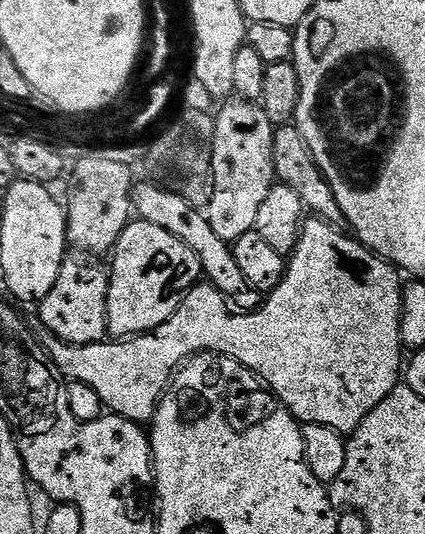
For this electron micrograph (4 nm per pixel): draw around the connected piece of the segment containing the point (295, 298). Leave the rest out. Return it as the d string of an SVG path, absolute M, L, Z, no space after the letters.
M319 219L305 220L304 224L300 226L300 238L296 244L296 249L292 256L287 258L282 283L278 283L275 291L267 294L266 300L259 309L233 311L230 308L228 298L222 296L215 287L207 283L197 283L185 293L184 300L180 302L178 311L174 311L174 315L170 315L170 319L166 319L166 323L162 323L150 333L139 333L137 337L129 337L127 339L105 339L96 345L67 345L65 341L57 339L49 329L41 328L38 333L38 340L43 345L44 350L47 351L48 357L56 365L56 370L60 372L61 377L68 381L86 383L90 387L94 387L94 391L98 391L98 399L102 399L105 410L111 411L115 416L124 417L128 421L137 423L151 422L152 416L156 414L156 406L159 405L164 392L167 391L168 385L171 383L177 369L184 364L187 358L198 353L211 351L221 354L231 359L237 366L255 373L261 382L271 392L275 393L277 399L292 412L292 416L297 421L304 425L330 427L334 431L341 433L341 435L350 435L359 427L362 419L366 419L366 415L370 415L370 411L374 411L374 407L378 407L378 403L382 403L382 399L386 399L386 395L390 395L390 391L396 389L398 382L401 380L400 312L402 311L402 291L404 286L397 266L393 265L391 261L384 260L377 253L373 253L372 250L367 249L365 245L360 244L355 236L349 235L347 232L344 234L344 231L343 228L332 225L328 221Z

